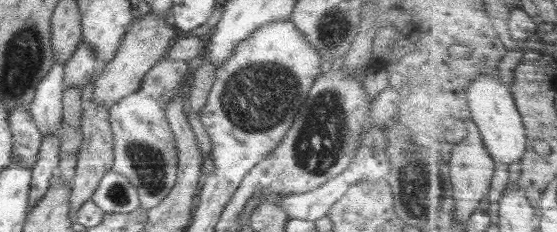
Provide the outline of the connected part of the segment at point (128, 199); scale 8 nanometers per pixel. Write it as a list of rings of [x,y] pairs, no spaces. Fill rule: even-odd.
[[[114,170],[105,173],[91,201],[105,214],[133,212],[141,206],[137,190],[125,175]]]

